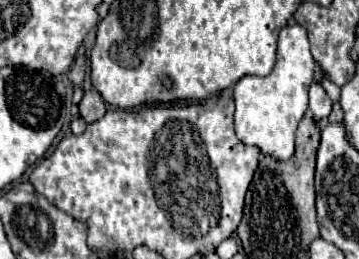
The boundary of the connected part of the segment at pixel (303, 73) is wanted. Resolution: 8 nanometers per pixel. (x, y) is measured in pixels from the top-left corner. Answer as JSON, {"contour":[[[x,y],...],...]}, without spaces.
{"contour":[[[299,24],[285,26],[279,32],[277,64],[269,76],[243,76],[233,90],[235,100],[235,132],[249,144],[257,146],[263,154],[271,154],[277,160],[289,160],[293,156],[293,138],[299,120],[307,110],[307,90],[313,80],[315,60],[309,52],[307,30]]]}

